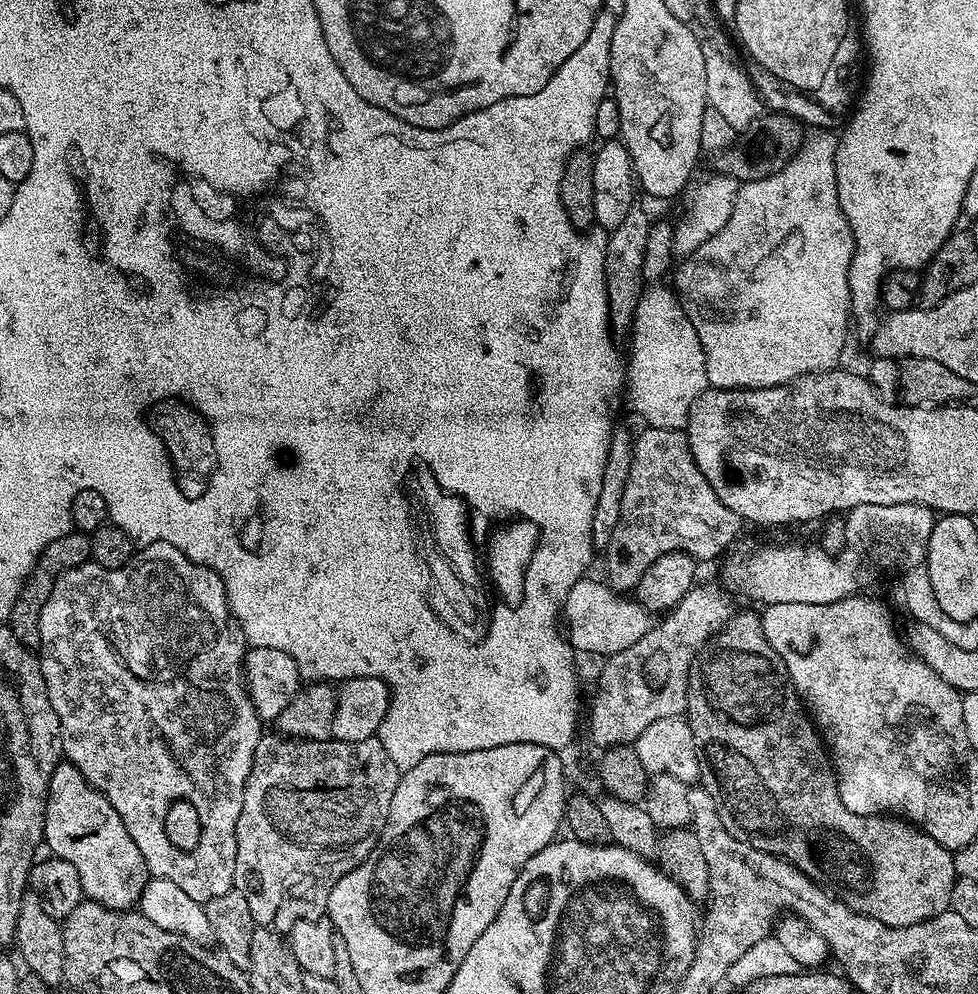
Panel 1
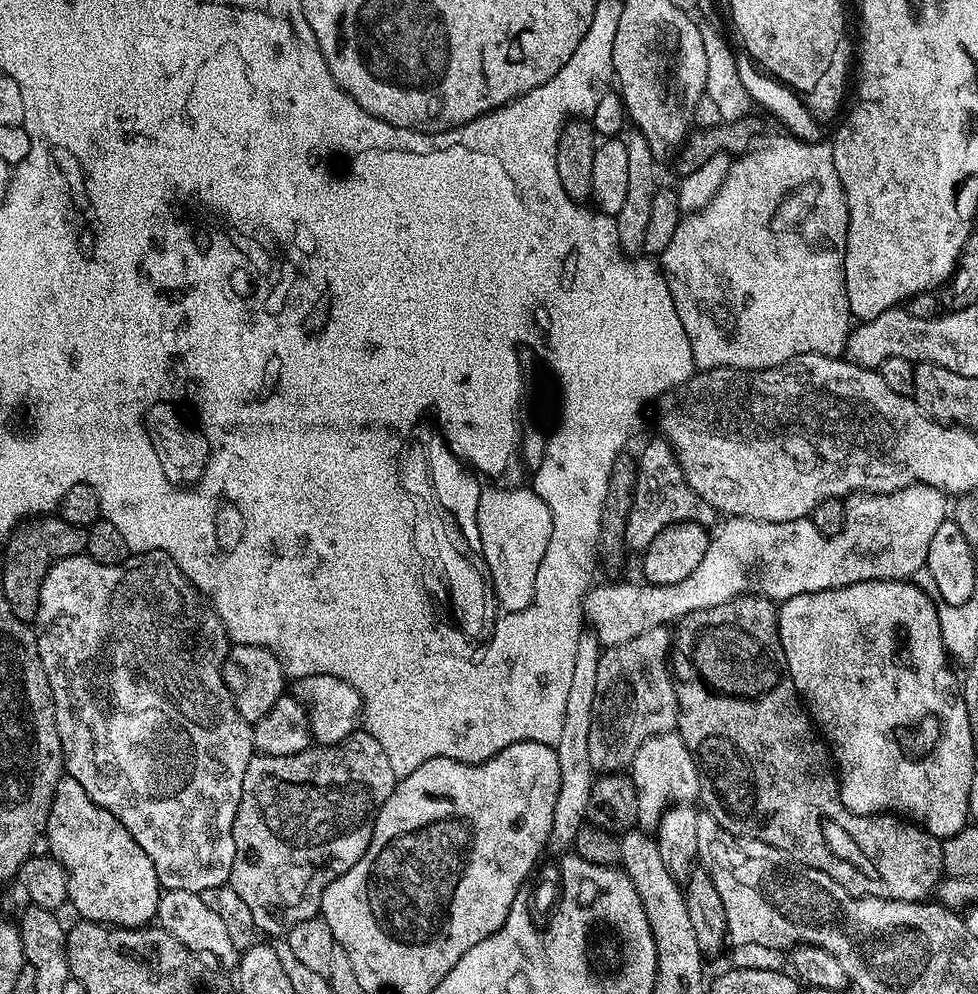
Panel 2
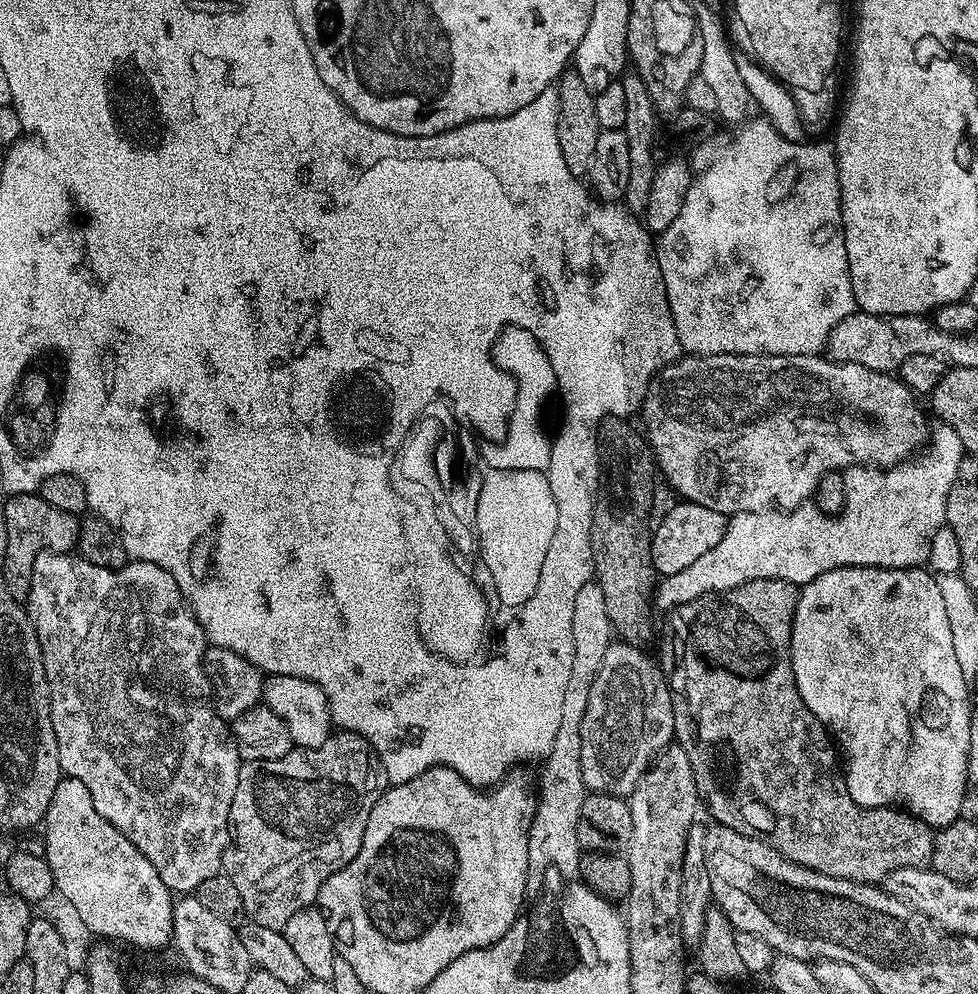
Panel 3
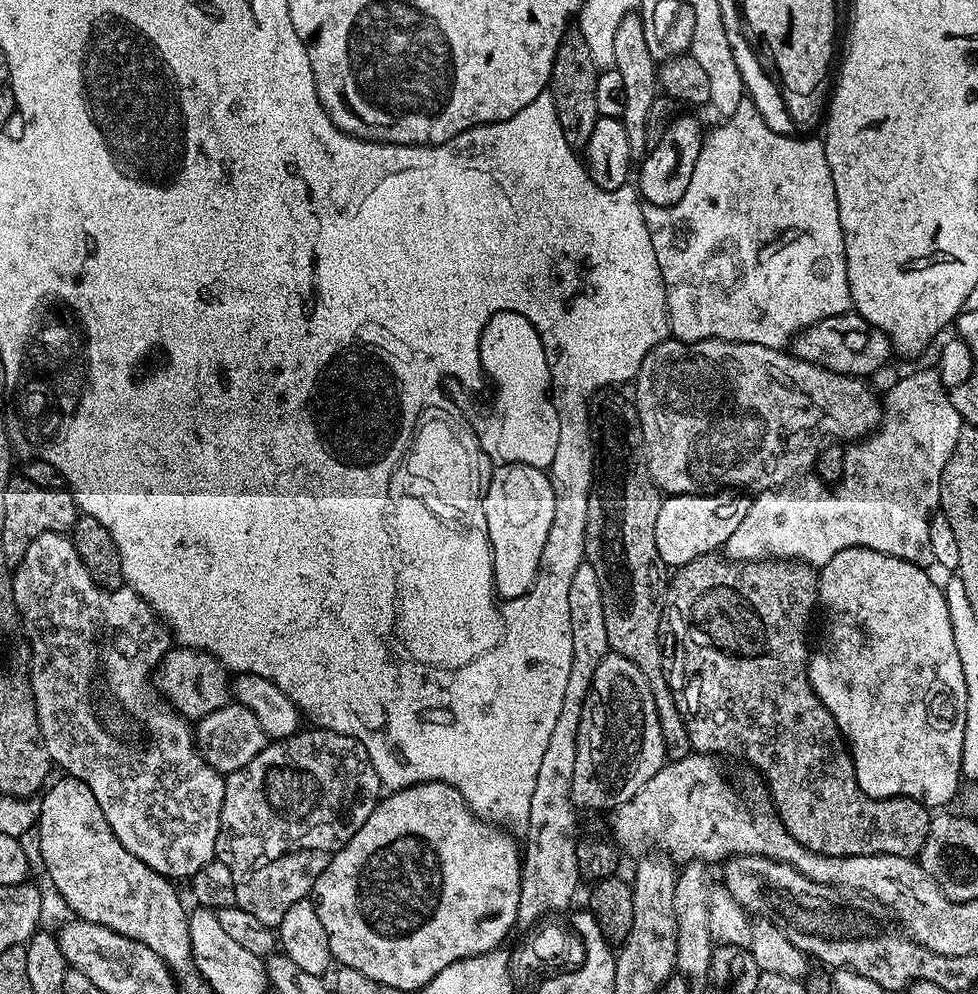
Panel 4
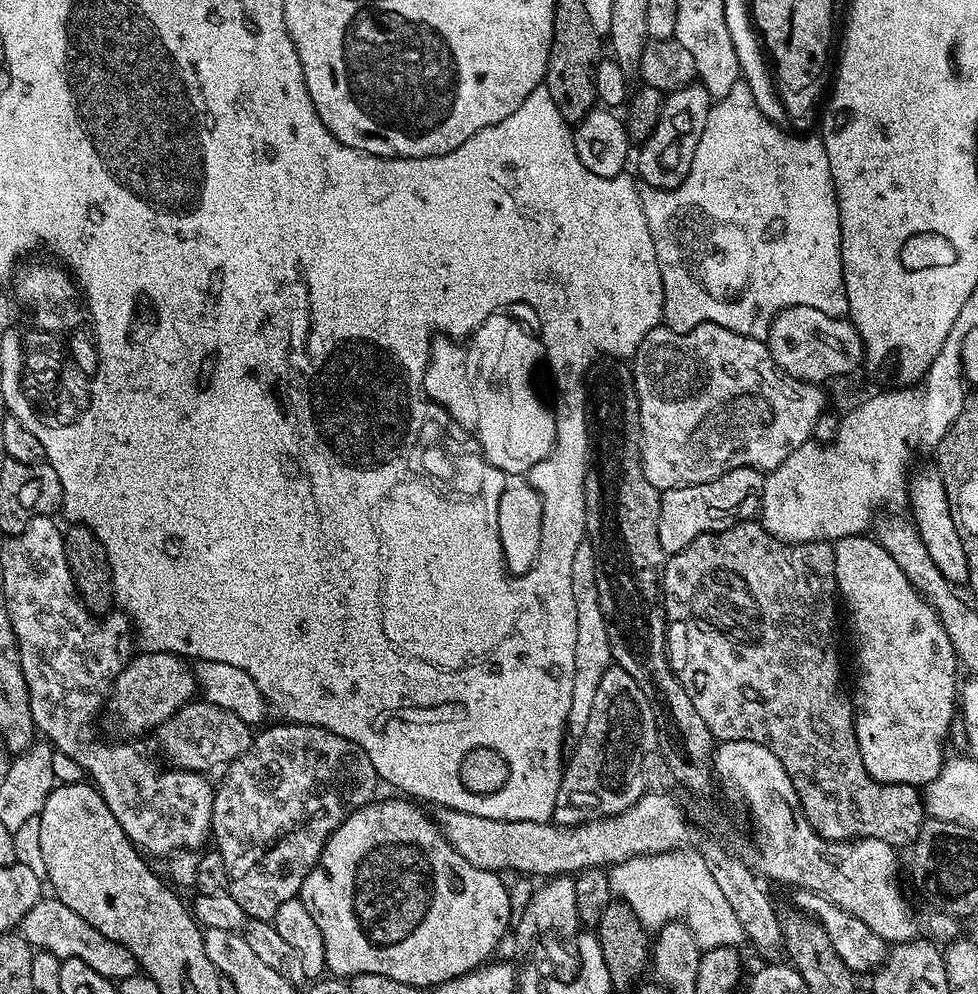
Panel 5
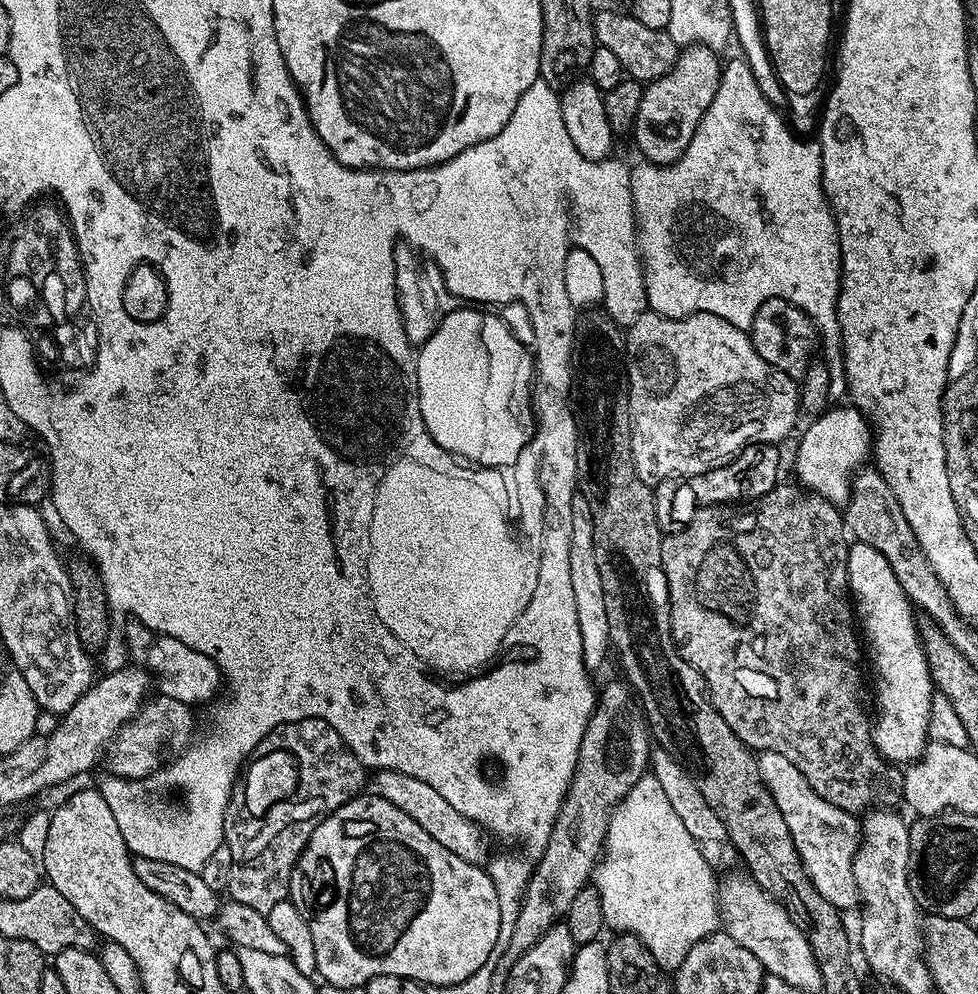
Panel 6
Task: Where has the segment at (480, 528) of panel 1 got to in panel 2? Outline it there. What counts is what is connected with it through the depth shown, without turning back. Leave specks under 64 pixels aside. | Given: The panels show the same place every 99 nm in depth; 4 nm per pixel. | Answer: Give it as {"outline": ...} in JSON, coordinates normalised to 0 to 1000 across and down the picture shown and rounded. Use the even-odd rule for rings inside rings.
{"outline":[[[528,342],[528,419],[532,419],[532,427],[528,427],[528,447],[524,447],[524,459],[515,463],[515,471],[511,475],[499,475],[499,471],[491,471],[491,467],[483,467],[479,459],[470,459],[466,451],[462,451],[462,443],[458,443],[458,435],[454,435],[454,427],[450,427],[450,419],[446,414],[434,414],[434,424],[438,431],[446,435],[450,447],[454,447],[454,455],[466,463],[466,471],[483,483],[487,491],[487,512],[483,515],[483,523],[487,531],[487,559],[491,559],[491,579],[495,579],[497,598],[503,600],[503,624],[497,630],[495,645],[506,642],[507,636],[511,636],[511,628],[519,624],[519,620],[532,620],[532,616],[540,616],[544,608],[548,608],[548,588],[552,588],[552,571],[556,571],[556,559],[560,559],[560,551],[564,548],[564,539],[569,535],[569,519],[564,515],[562,501],[564,499],[564,487],[552,487],[552,471],[556,471],[554,463],[548,463],[548,467],[540,467],[540,454],[536,451],[536,443],[540,443],[540,435],[548,435],[552,439],[552,459],[560,459],[560,451],[564,451],[564,438],[562,434],[569,427],[577,427],[577,390],[572,383],[571,376],[560,370],[559,359],[555,358],[540,342]],[[499,495],[540,495],[540,499],[548,499],[552,507],[556,507],[556,515],[560,515],[560,547],[556,547],[556,555],[552,558],[552,567],[548,567],[548,575],[544,575],[544,600],[540,600],[540,608],[536,612],[515,612],[515,604],[511,604],[511,596],[507,596],[507,579],[503,579],[503,567],[499,567],[499,555],[495,555],[495,535],[491,535],[491,503],[499,499]]]}

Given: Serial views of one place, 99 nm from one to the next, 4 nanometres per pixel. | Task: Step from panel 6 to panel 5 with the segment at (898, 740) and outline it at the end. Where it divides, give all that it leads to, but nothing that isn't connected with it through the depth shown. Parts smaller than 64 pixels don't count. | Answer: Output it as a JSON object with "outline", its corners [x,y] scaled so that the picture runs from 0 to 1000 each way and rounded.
{"outline":[[[880,537],[877,539],[866,539],[854,544],[855,560],[853,561],[853,577],[855,578],[855,594],[858,603],[867,611],[867,624],[871,627],[871,644],[875,647],[875,696],[873,695],[873,712],[875,715],[875,741],[877,753],[881,755],[881,767],[896,786],[900,789],[935,789],[948,791],[952,785],[959,783],[961,773],[967,764],[965,758],[965,746],[970,743],[975,725],[980,720],[980,685],[978,686],[978,672],[980,665],[978,655],[959,622],[959,618],[945,604],[945,599],[936,592],[922,577],[918,565],[906,557],[906,553],[891,538]]]}

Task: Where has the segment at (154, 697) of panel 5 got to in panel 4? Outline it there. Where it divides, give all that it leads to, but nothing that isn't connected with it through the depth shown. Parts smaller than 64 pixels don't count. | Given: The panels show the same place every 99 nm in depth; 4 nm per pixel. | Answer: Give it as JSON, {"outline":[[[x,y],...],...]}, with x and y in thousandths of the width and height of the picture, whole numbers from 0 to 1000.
{"outline":[[[201,652],[173,653],[157,677],[160,695],[193,726],[207,723],[211,718],[231,710],[235,706],[234,673],[219,662],[216,656],[208,656]]]}

